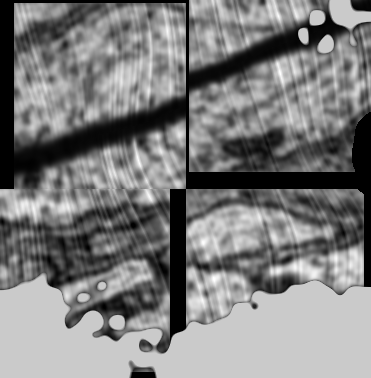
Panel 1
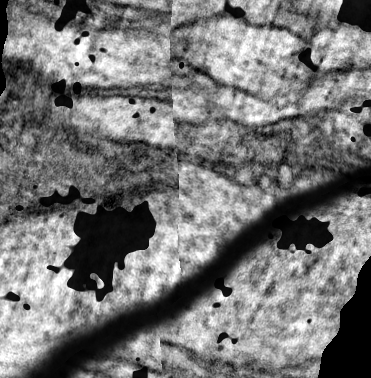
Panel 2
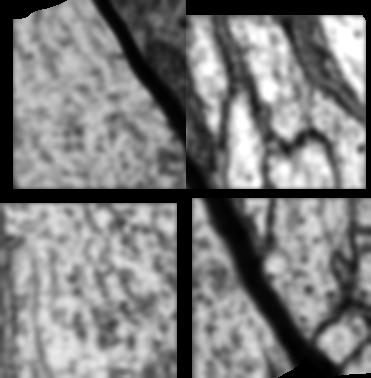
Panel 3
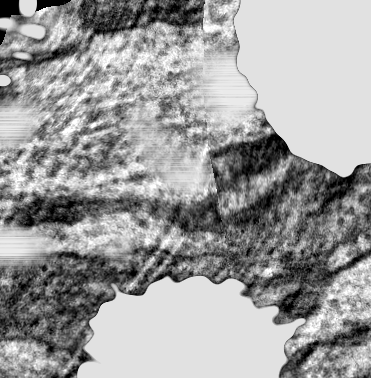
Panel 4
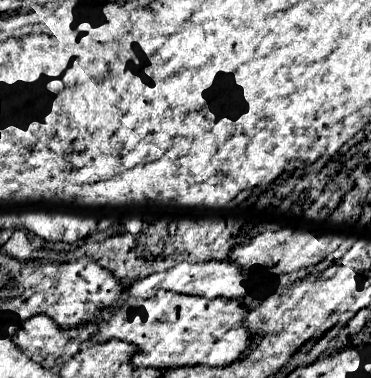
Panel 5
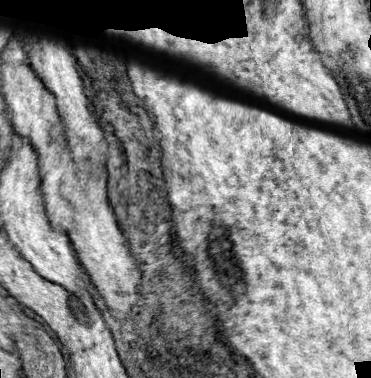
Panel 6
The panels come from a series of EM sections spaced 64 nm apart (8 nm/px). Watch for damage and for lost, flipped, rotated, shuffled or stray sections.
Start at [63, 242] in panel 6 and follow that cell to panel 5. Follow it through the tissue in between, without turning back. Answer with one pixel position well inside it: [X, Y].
[172, 331]

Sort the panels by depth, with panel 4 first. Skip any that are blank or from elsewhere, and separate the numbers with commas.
4, 6, 1, 2, 5, 3

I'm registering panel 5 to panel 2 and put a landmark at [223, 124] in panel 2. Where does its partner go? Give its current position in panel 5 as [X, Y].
[205, 257]

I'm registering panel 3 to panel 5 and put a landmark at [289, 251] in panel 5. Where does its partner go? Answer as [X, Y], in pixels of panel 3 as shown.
[218, 98]

